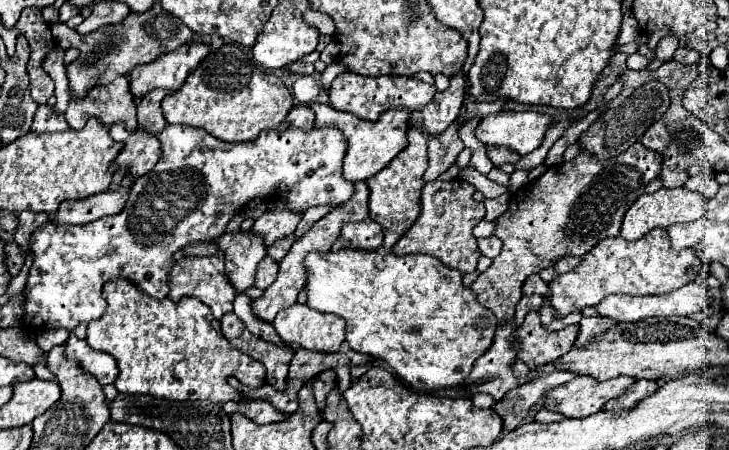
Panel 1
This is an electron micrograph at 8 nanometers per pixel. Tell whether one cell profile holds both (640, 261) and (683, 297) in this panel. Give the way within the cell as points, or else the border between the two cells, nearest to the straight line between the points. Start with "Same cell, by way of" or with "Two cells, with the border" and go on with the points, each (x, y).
Two cells, with the border (595, 307), (604, 298), (612, 294), (630, 296), (662, 295), (668, 292), (675, 292), (678, 288), (683, 288), (686, 284), (699, 279)

